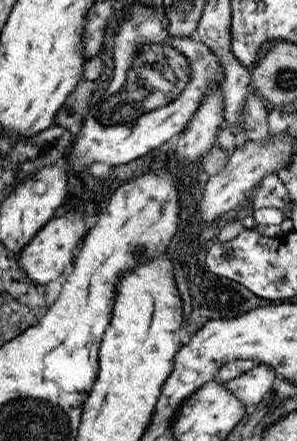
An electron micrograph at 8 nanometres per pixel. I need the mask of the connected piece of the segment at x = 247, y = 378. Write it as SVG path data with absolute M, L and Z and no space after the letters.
M256 364L236 379L227 381L226 386L251 410L272 391L275 376L276 373L268 365Z

